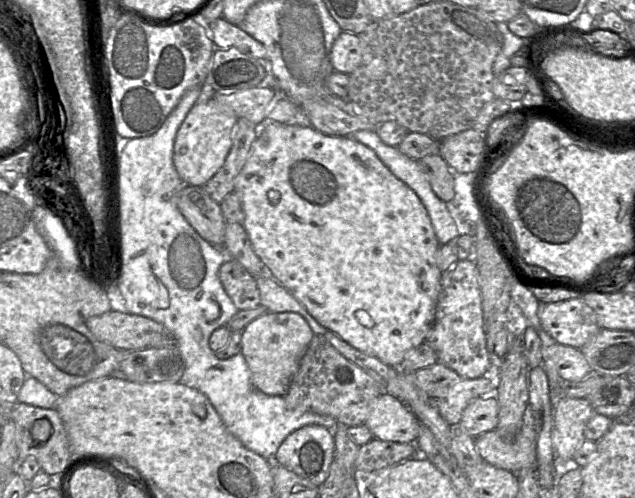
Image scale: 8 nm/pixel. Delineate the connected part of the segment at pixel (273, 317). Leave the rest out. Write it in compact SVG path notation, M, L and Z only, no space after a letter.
M267 312L250 322L242 331L240 353L249 367L253 386L269 396L284 397L314 335L306 320L296 312Z

